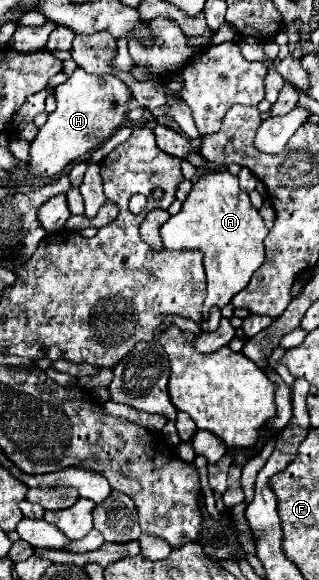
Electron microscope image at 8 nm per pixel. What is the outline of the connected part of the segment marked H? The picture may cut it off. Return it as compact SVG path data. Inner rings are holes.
M78 67L70 76L70 80L66 80L64 84L54 88L54 96L58 102L58 108L48 114L48 122L38 130L36 138L30 144L30 162L24 166L24 172L32 178L54 178L60 172L64 172L72 162L76 162L78 158L86 158L90 152L94 152L98 148L98 144L102 144L104 140L108 140L122 124L122 120L126 118L128 112L128 102L132 100L128 86L118 80L116 76L107 74L106 76L98 76L89 74Z

